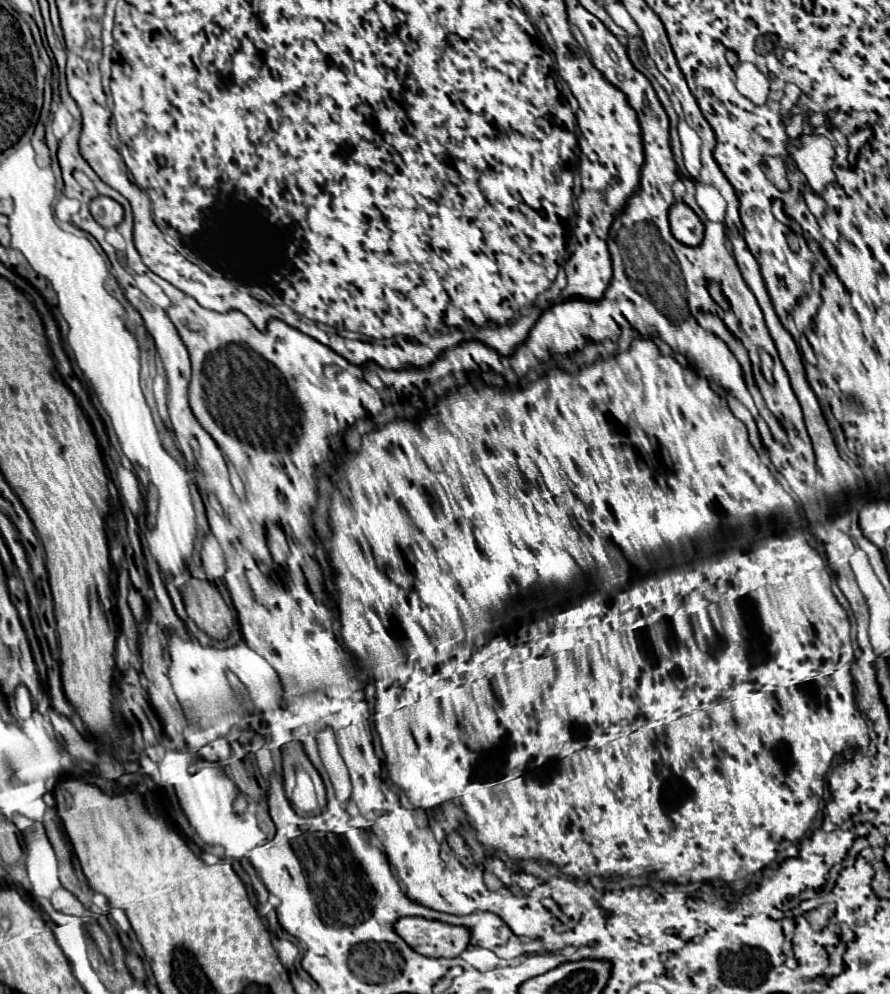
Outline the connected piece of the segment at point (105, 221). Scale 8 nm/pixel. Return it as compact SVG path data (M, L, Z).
M98 196L98 198L94 198L94 200L90 202L90 214L92 214L92 218L94 218L100 226L104 226L104 228L118 226L118 224L122 222L122 216L124 216L122 206L120 206L116 200L108 198L108 196Z

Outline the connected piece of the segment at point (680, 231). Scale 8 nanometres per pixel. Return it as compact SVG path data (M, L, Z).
M674 202L668 212L668 220L670 220L670 228L676 240L684 242L686 246L698 246L702 242L704 226L688 204Z

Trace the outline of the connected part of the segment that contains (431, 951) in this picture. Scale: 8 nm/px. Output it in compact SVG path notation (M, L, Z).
M416 916L398 918L394 932L412 950L428 958L456 958L466 950L470 942L470 934L462 926L450 926Z

